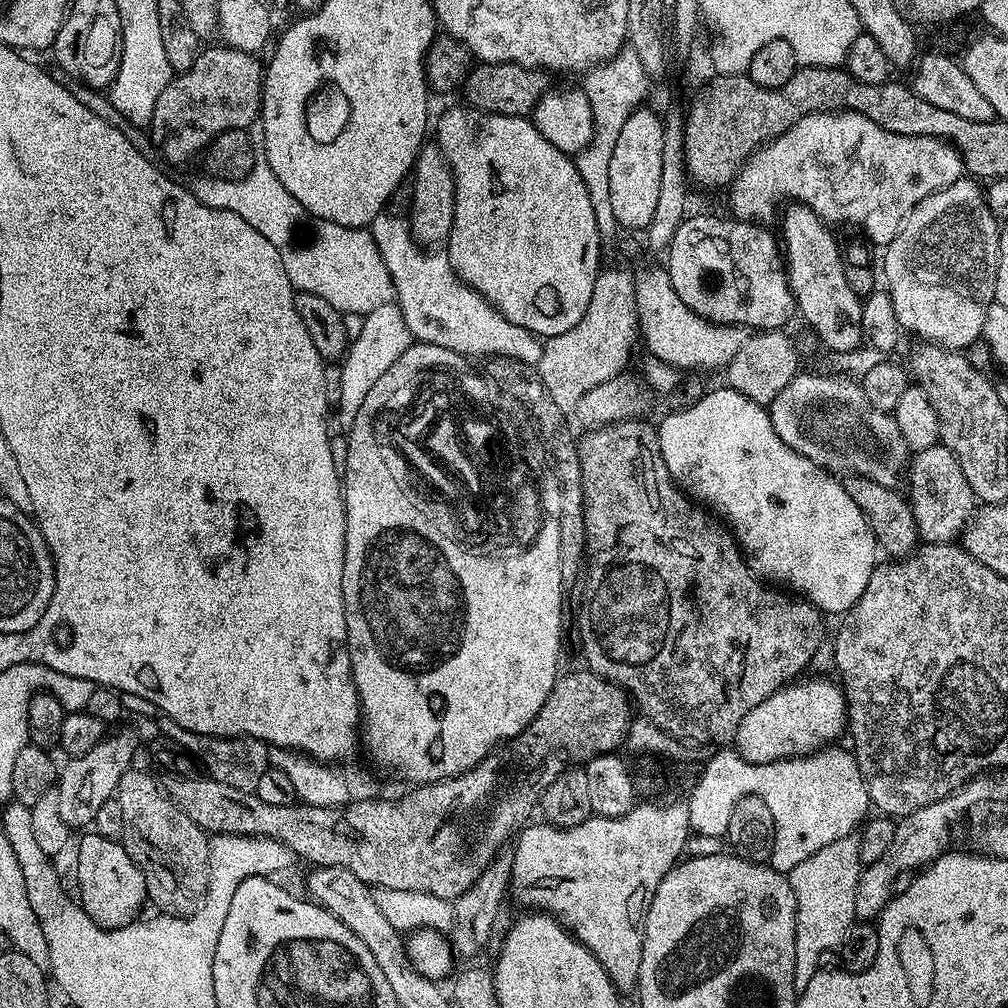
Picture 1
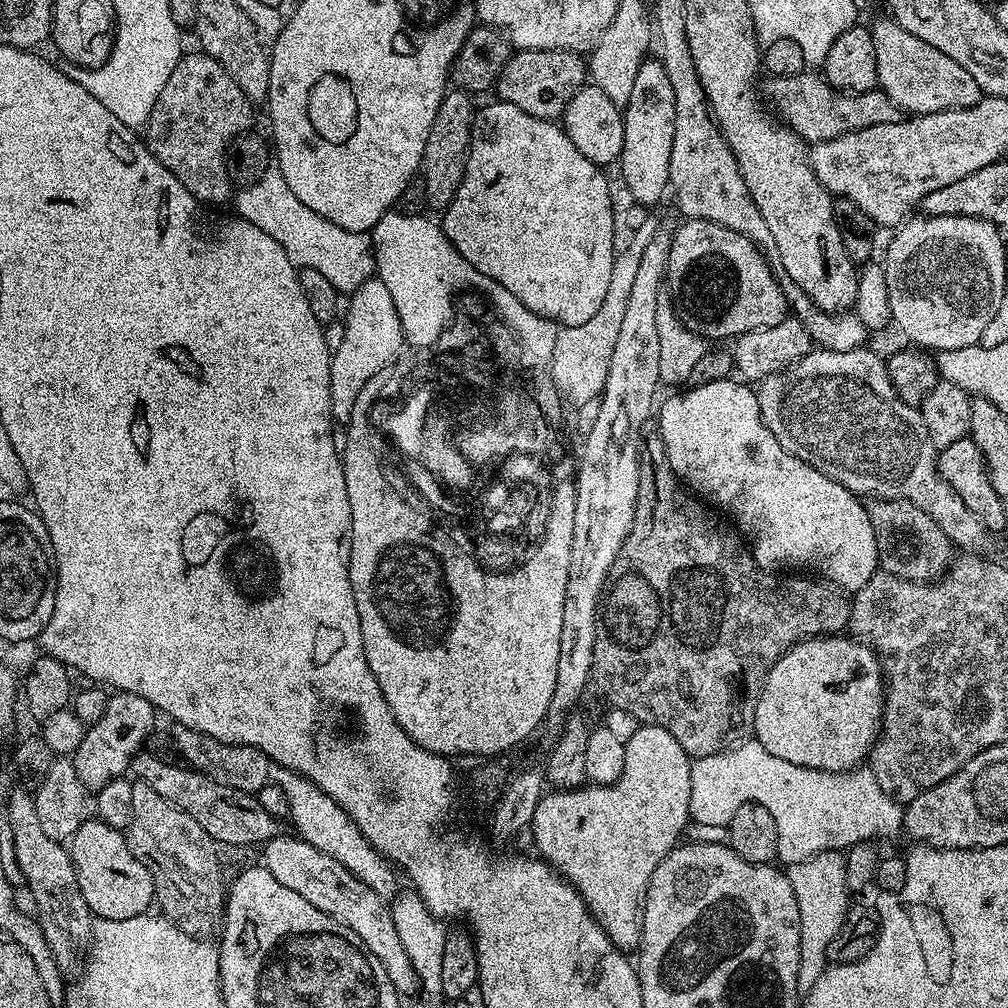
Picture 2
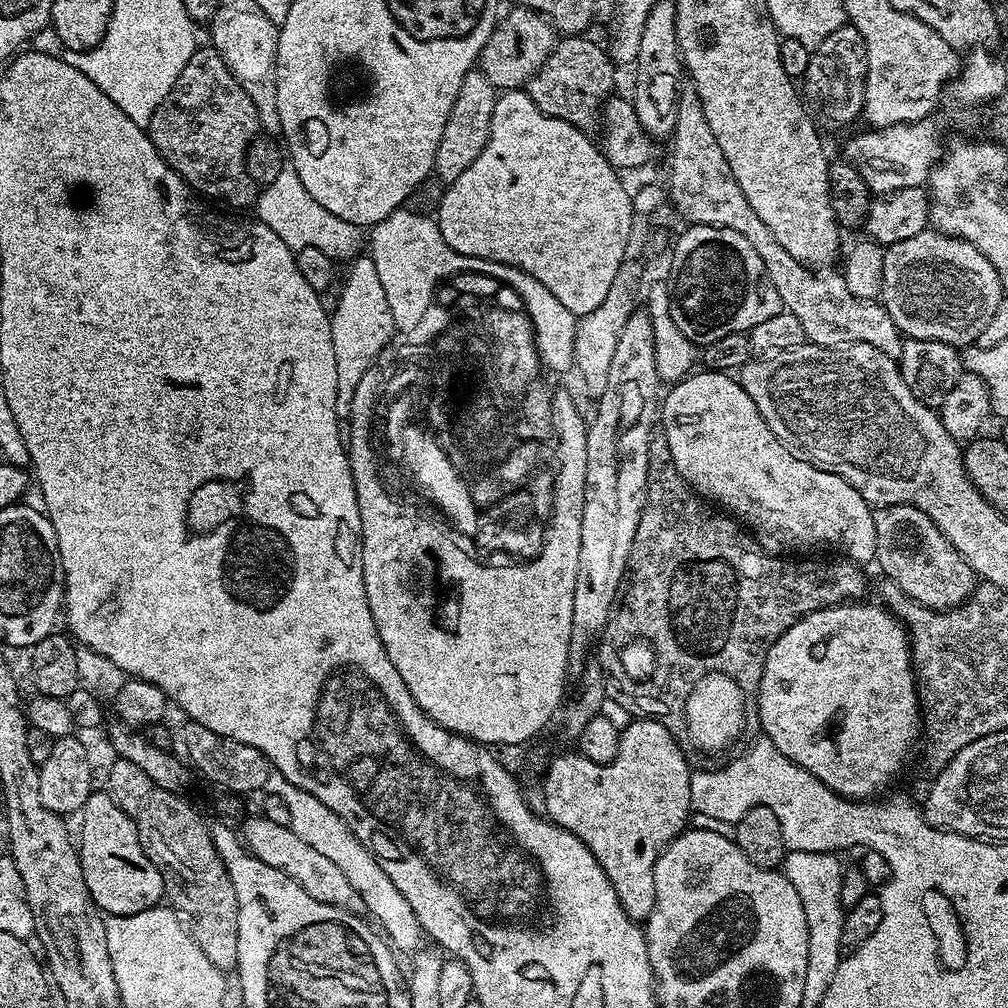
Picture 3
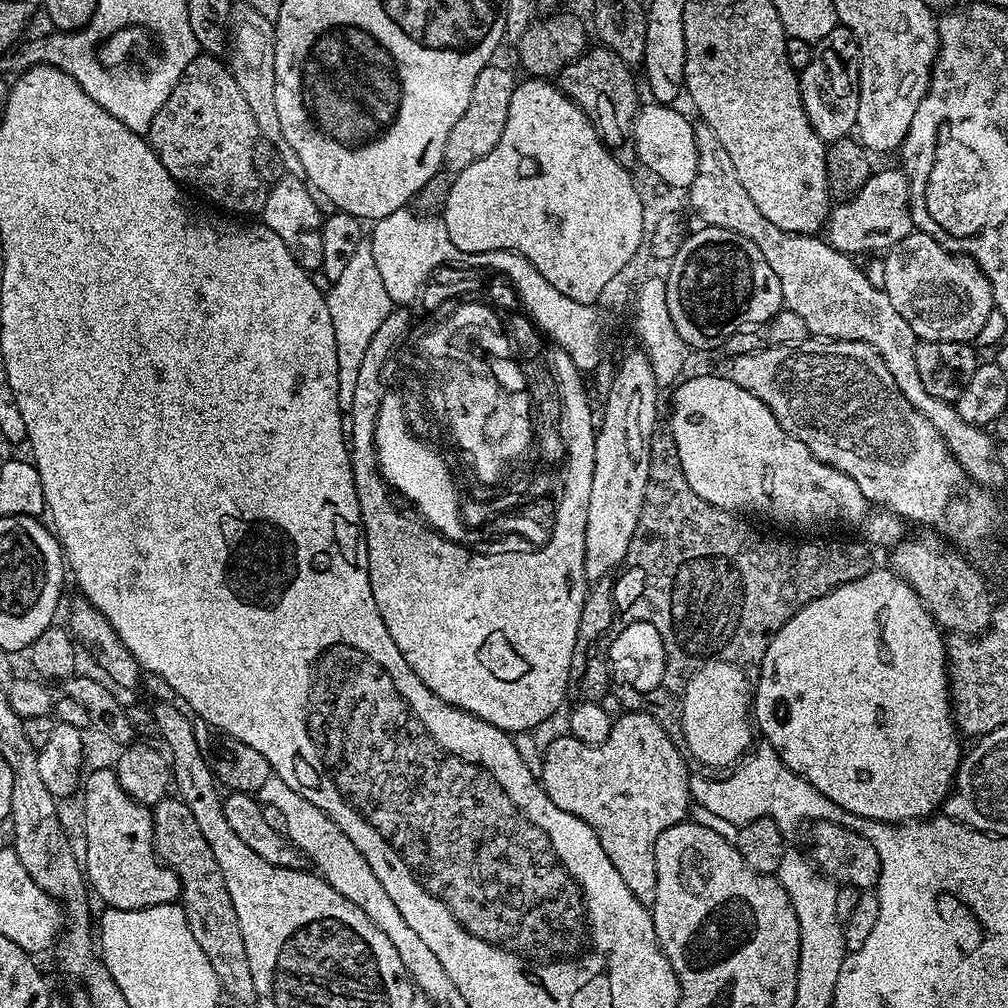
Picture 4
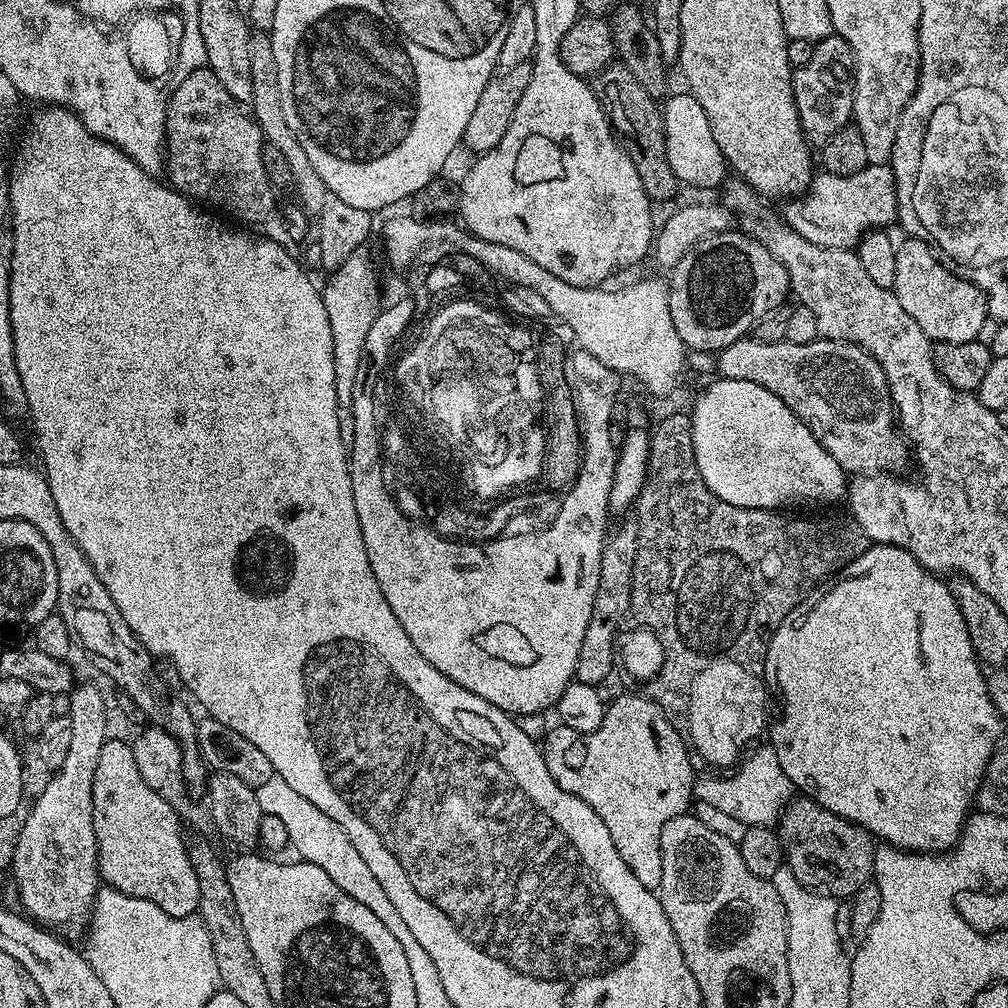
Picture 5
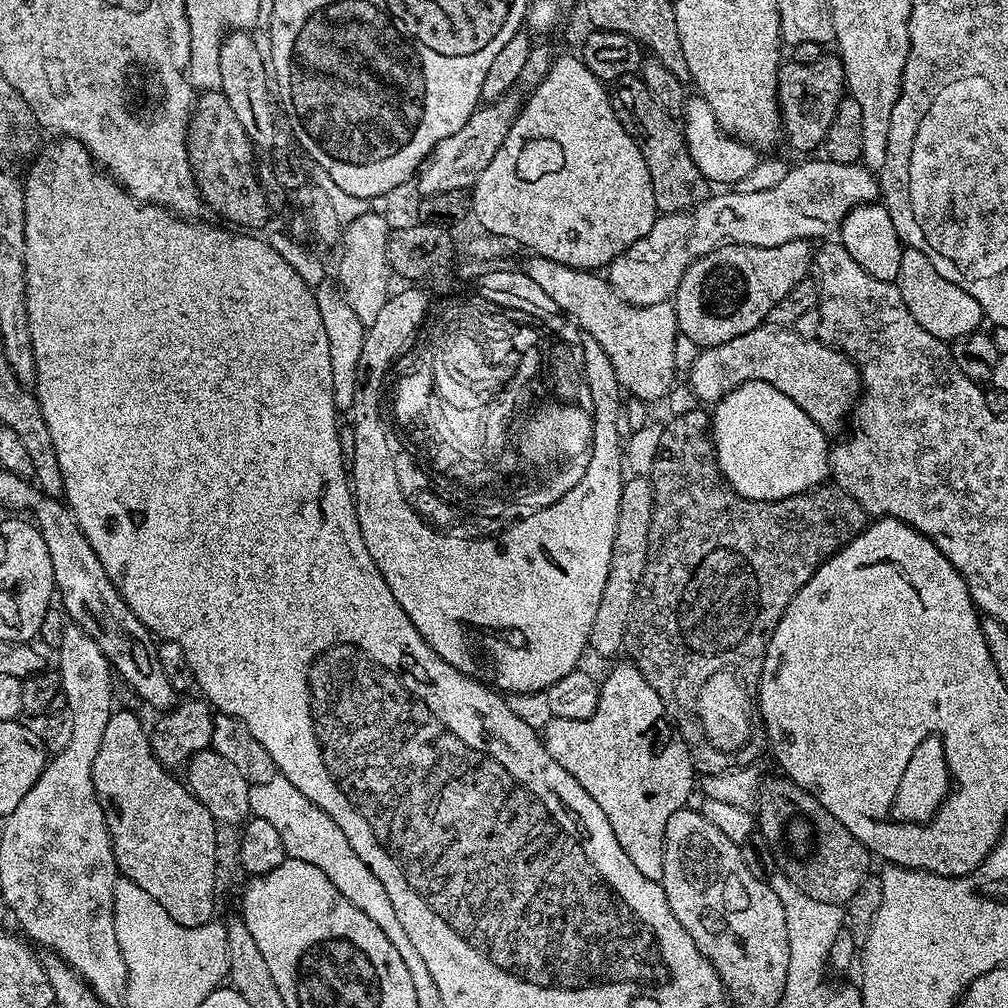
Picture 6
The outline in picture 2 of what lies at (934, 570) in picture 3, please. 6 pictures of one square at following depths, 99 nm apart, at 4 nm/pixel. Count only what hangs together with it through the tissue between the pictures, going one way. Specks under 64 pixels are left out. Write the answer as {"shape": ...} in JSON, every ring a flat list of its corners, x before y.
{"shape":[[872,498,867,501,870,526,874,526,874,542,878,546,879,571,889,572,903,580,935,582,948,570,954,559,954,545,942,534,942,526,905,500,882,500]]}

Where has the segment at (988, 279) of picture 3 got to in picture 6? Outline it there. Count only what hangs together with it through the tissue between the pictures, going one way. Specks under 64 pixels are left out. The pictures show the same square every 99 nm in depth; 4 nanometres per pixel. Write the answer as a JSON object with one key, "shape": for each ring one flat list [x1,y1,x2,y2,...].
{"shape":[[905,247,902,254,898,287,902,302,906,302,906,310,914,314,914,322,918,322,922,330,930,330,930,334,945,342,977,331,979,320,985,315,978,302,974,302,974,298,970,298,970,294,966,294,962,286,946,282,946,278,942,278,942,274,938,274,938,270,930,266,930,258,926,258,926,254,910,247]]}

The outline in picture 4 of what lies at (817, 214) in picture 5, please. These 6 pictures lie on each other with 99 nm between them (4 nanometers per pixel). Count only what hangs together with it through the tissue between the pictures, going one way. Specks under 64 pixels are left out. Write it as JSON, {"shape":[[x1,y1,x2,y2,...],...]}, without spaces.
{"shape":[[888,168,885,172,873,171,871,178,858,190,858,194,851,200,837,203,831,209,826,221,826,239,832,247,840,252,857,254,856,252,872,252,868,254,880,254,893,248,902,238,906,238,914,231,912,223,912,207,908,205,908,178,903,171]]}

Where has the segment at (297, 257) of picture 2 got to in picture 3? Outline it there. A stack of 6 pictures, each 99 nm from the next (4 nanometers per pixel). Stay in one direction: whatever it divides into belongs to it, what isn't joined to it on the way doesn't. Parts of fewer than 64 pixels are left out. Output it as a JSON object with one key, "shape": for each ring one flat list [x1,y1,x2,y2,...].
{"shape":[[285,166,282,174,274,178,274,182,259,189,254,212,260,223,270,226,270,230,274,230,274,234,278,234,278,238,282,238,288,248,322,250,322,254,326,254,333,262,351,261,361,251,360,243,363,240,365,243,366,240,365,233,363,236,360,233,363,231,357,225,330,214,326,206,318,206,318,202,310,198,306,186,302,186,302,178,298,178,298,174,290,166]]}

